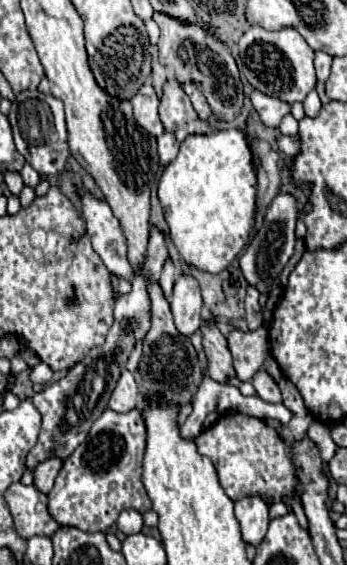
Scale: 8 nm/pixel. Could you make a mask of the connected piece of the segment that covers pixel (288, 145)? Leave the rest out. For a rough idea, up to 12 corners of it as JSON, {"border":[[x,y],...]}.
{"border":[[281,136],[279,150],[287,156],[301,152],[299,136]]}

